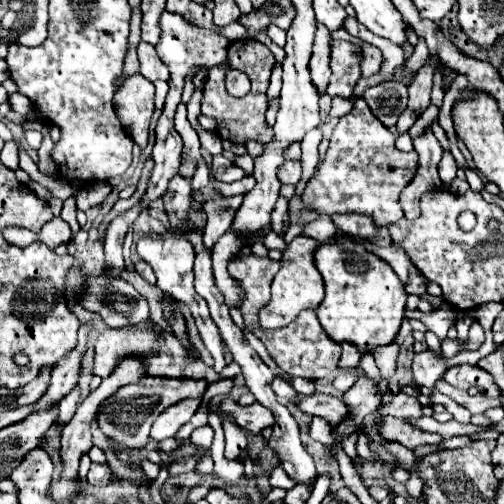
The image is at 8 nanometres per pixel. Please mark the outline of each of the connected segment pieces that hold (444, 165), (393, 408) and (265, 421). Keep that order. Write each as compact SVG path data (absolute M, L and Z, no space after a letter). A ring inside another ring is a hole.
M444 151L444 159L442 159L442 163L440 163L440 179L442 179L442 187L444 189L448 189L450 187L450 181L456 177L456 161L454 161L454 157L452 157L452 153L450 151Z
M406 393L394 395L390 403L380 405L378 409L380 409L382 415L392 415L392 417L414 417L414 419L420 419L424 415L420 401L416 397L406 395Z
M226 401L222 405L222 411L226 411L228 417L232 417L240 427L252 431L252 433L260 433L266 427L274 427L274 415L270 409L266 409L264 405L260 405L258 401L254 401L248 407L236 405L232 401Z

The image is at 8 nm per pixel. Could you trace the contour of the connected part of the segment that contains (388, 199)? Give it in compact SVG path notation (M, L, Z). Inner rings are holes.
M356 97L352 111L340 117L334 127L326 159L316 169L316 177L308 181L302 201L320 215L360 213L372 217L378 227L388 227L402 219L398 195L416 175L416 167L416 151L398 151L394 147L394 133L372 115L362 97Z

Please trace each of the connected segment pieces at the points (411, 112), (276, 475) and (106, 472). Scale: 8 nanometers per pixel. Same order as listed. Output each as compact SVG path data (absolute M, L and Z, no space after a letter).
M430 57L428 63L416 73L412 85L408 87L408 107L402 111L396 129L398 133L406 133L414 121L422 115L422 111L430 105L430 91L432 91L432 75L434 67L438 65L436 57Z
M278 467L278 469L274 469L274 471L272 471L272 475L270 475L270 487L272 487L272 489L274 489L274 487L292 489L292 487L294 487L294 481L284 473L284 469L282 469L282 467Z
M92 463L90 467L90 473L88 473L88 483L94 485L94 487L102 487L102 485L108 485L110 483L110 467L108 465L98 465L98 463Z

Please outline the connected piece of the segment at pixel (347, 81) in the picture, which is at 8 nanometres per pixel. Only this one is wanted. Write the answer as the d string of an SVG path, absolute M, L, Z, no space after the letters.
M333 40L331 45L332 79L328 85L330 97L352 97L352 91L360 79L360 57L354 55L356 45L344 40Z

